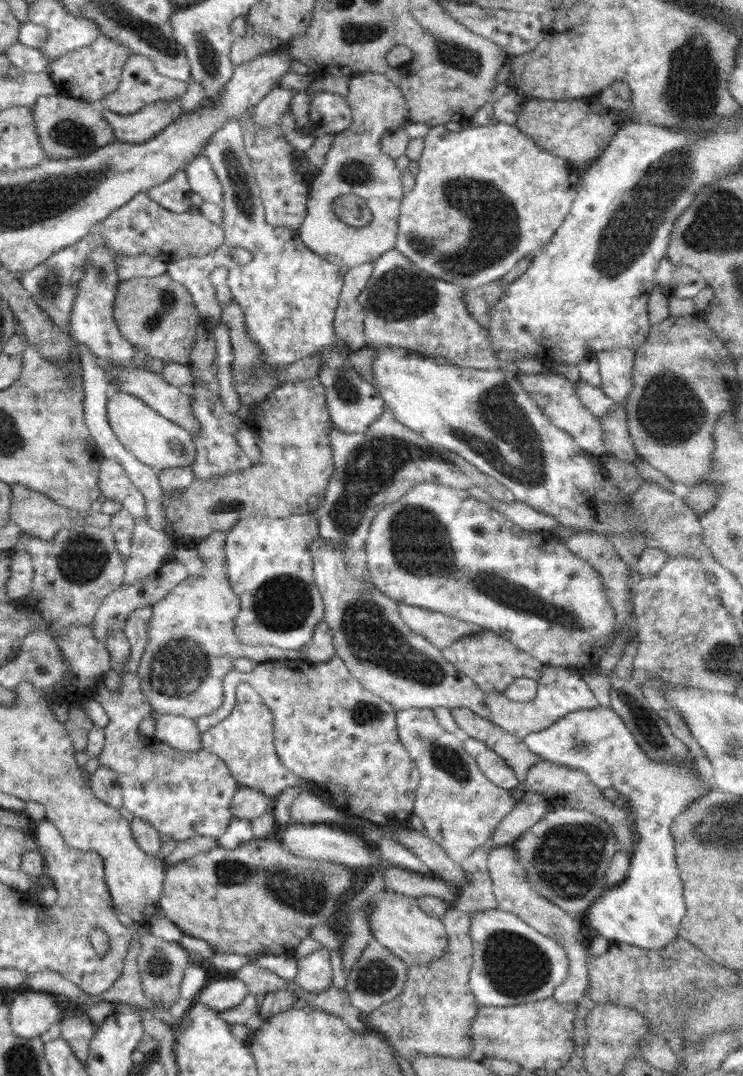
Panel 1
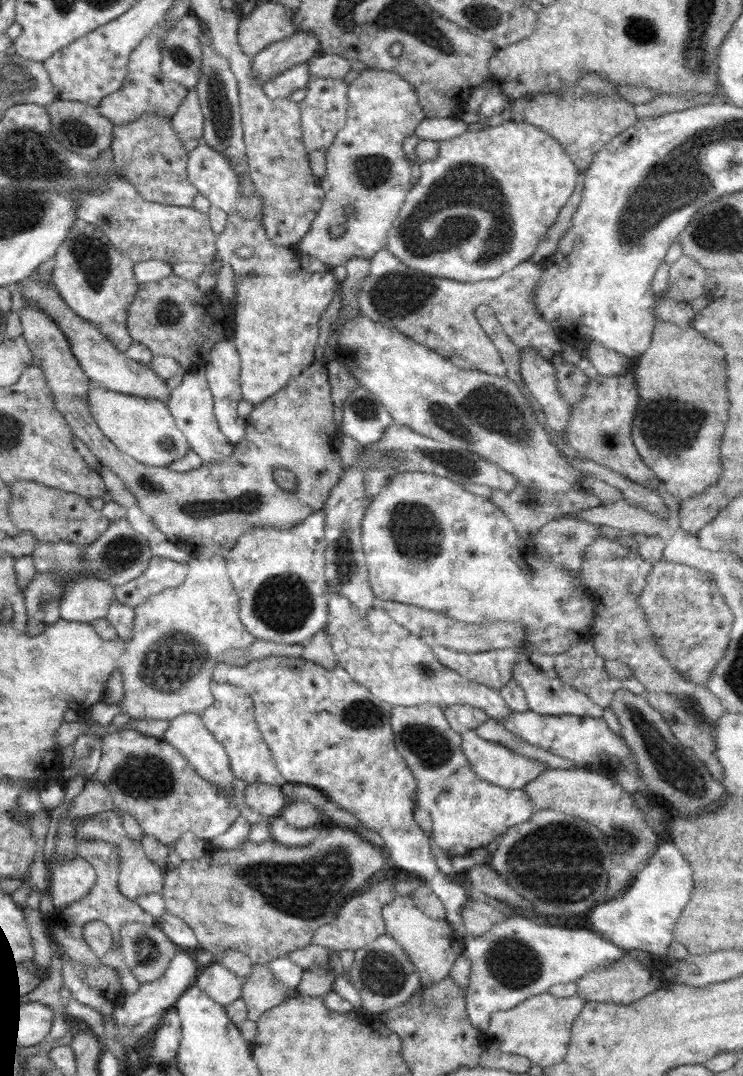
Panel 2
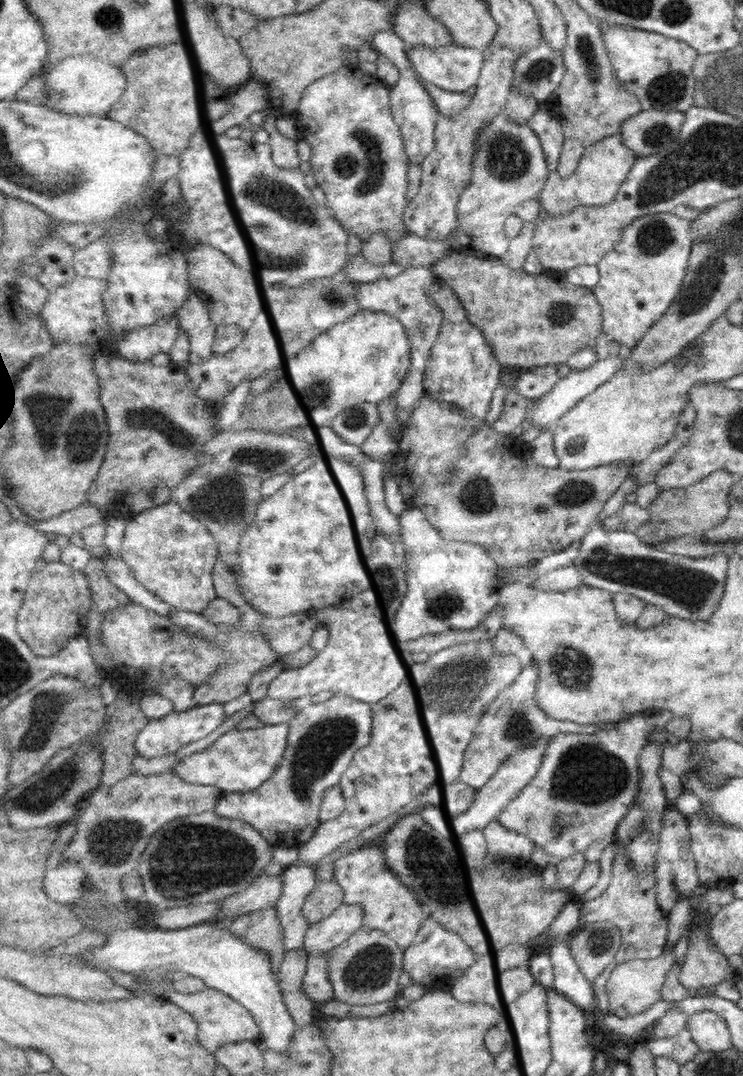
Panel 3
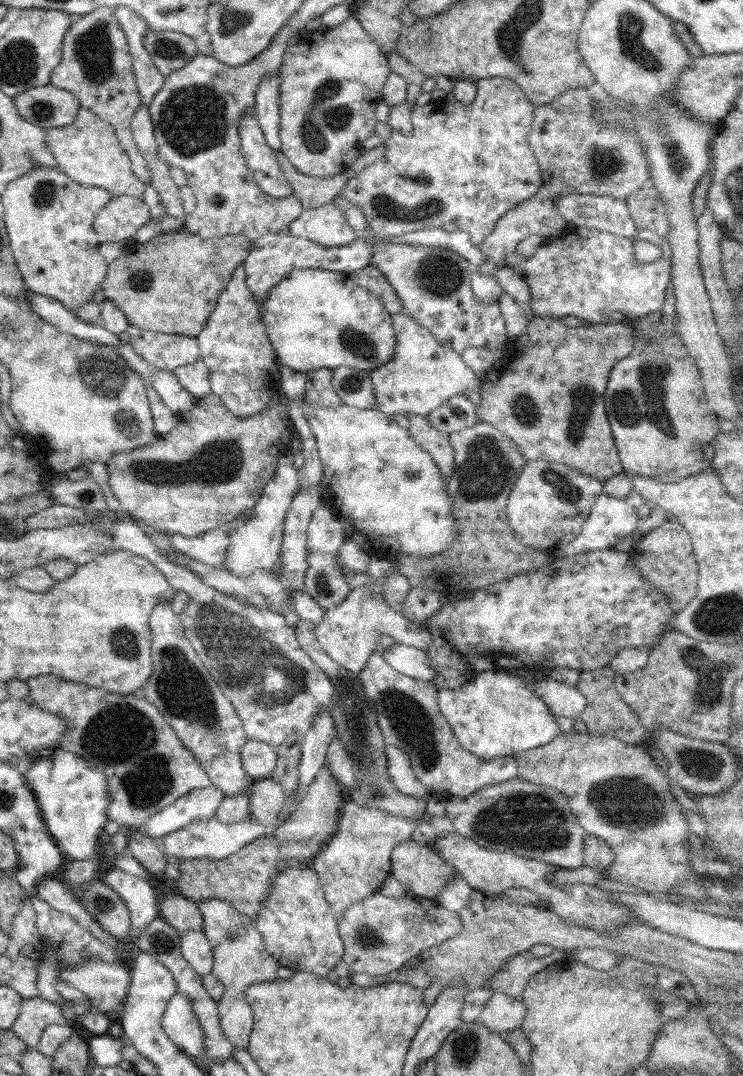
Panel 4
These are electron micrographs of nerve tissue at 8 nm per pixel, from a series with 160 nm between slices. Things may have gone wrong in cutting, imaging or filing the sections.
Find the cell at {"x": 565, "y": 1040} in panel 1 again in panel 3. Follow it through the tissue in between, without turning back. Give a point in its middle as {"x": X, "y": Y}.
{"x": 220, "y": 1020}

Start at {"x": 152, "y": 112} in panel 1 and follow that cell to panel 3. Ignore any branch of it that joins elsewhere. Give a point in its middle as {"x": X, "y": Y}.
{"x": 604, "y": 165}

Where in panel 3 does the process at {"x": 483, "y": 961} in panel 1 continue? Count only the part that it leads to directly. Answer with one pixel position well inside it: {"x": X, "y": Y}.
{"x": 220, "y": 958}

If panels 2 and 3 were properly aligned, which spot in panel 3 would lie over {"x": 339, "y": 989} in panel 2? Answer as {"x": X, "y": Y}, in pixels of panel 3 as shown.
{"x": 414, "y": 985}

